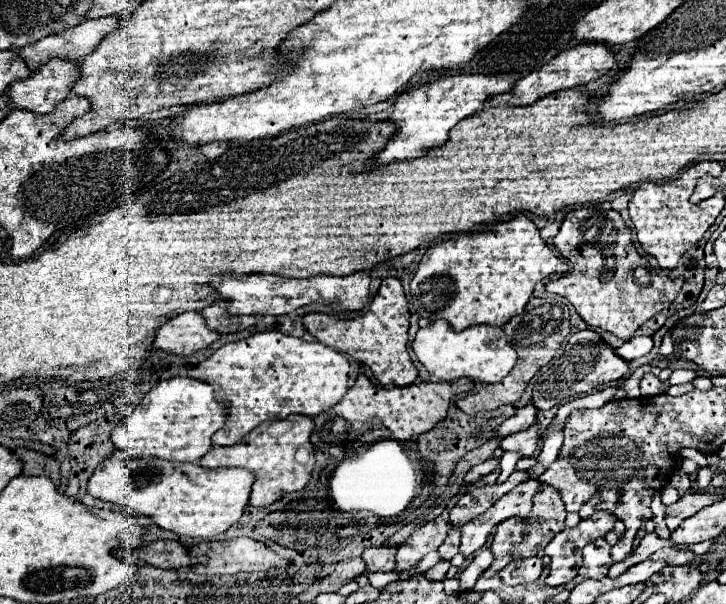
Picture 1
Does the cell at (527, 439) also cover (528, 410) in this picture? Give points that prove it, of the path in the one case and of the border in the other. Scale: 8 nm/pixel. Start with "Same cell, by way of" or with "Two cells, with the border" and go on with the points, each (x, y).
Two cells, with the border (501, 439), (506, 438), (506, 436), (509, 436), (510, 434), (515, 434), (521, 432), (522, 430), (528, 429), (535, 423)

